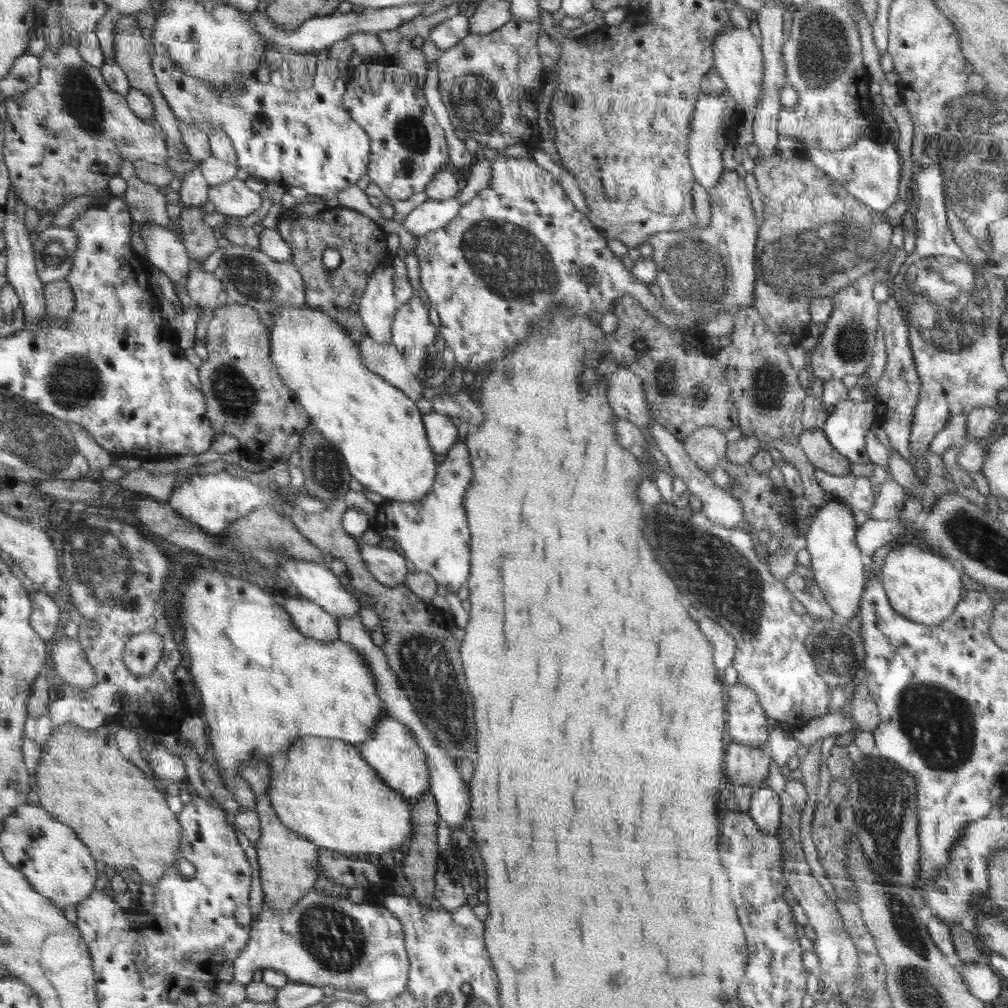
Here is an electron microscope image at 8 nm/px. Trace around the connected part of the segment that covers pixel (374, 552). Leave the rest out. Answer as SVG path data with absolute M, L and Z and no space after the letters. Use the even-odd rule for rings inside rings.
M358 538L361 546L361 556L365 566L369 568L378 582L387 587L402 585L409 574L406 560L394 549L383 548L379 545L369 545Z

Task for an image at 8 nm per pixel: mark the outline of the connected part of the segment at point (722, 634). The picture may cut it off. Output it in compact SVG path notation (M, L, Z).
M702 616L699 620L702 622L700 629L713 645L713 661L716 663L717 669L723 674L724 670L732 665L734 660L736 639L711 618Z

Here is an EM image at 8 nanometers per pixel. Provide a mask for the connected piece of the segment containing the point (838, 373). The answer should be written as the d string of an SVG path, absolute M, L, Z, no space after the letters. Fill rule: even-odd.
M874 270L874 276L869 274L860 277L854 281L854 284L848 285L848 287L834 293L831 296L832 302L832 313L828 320L822 325L823 329L820 331L817 345L814 350L811 351L810 355L810 366L812 366L811 378L818 377L822 382L844 378L849 374L855 374L861 376L866 372L866 368L870 366L872 362L872 354L874 354L874 342L876 342L876 330L878 330L878 302L872 298L872 288L874 284L878 282L878 277Z

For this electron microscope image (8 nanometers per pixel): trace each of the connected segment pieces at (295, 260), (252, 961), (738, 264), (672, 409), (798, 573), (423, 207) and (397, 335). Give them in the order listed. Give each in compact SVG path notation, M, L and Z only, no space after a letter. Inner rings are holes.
M342 205L326 206L324 210L310 217L285 209L278 219L276 231L292 249L289 262L302 275L306 305L333 315L345 328L350 340L360 342L368 337L369 330L360 315L361 298L374 270L390 260L392 252L388 252L386 246L388 233L382 232L378 223L374 224L369 215ZM326 248L338 250L341 254L341 263L337 268L329 269L324 266L322 256Z
M314 889L306 893L306 896L285 914L276 914L274 908L263 901L246 947L233 962L233 982L246 986L253 982L253 975L259 969L270 968L284 973L289 983L334 986L335 989L348 992L362 992L370 998L370 1002L392 1001L408 989L409 954L404 952L404 946L403 926L385 906L372 906L368 902L354 904L349 897L340 898Z
M726 170L722 173L721 180L716 188L708 192L710 200L710 224L707 228L698 227L690 231L666 232L654 234L649 238L653 253L650 259L658 265L656 281L662 290L664 302L674 310L674 314L683 315L690 320L704 320L708 322L720 311L744 309L748 305L753 306L754 285L757 282L756 266L756 238L760 237L756 216L754 216L754 206L752 196L746 186L742 176L736 172Z
M633 296L622 297L615 301L611 312L618 317L618 328L608 334L609 354L617 363L623 364L642 379L646 402L659 426L662 426L680 442L691 437L703 427L712 426L723 434L733 427L739 427L737 406L734 406L733 401L733 389L726 380L720 362L716 360L716 354L719 350L714 348L714 345L710 343L710 338L704 334L700 327L696 324L686 328L666 327ZM637 340L646 344L644 352L631 351L634 342ZM698 386L702 386L704 394L706 394L703 405L698 405L698 401L694 399Z
M797 563L796 568L785 582L789 590L797 596L798 602L806 607L810 615L824 619L834 617L834 610L830 607L821 587L816 583L812 570Z
M458 197L448 200L426 199L406 215L403 225L414 237L419 238L428 232L443 228L459 213L462 206Z
M418 296L399 306L391 326L391 344L404 352L418 344L430 348L436 338L436 328L428 320L428 310Z

